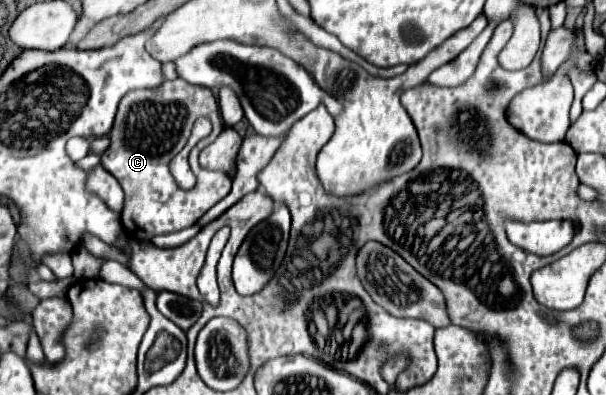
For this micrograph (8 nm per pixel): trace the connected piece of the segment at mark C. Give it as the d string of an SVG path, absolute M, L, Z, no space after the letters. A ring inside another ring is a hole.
M182 79L164 81L158 89L130 91L120 101L112 131L108 133L110 145L102 153L100 163L124 189L122 227L128 239L150 241L154 235L166 235L192 227L212 205L230 193L232 179L224 173L212 175L212 181L200 179L196 187L184 191L176 185L168 171L168 163L188 141L188 115L192 113L192 119L208 117L210 121L216 121L216 137L224 129L212 91L208 87L190 85Z

